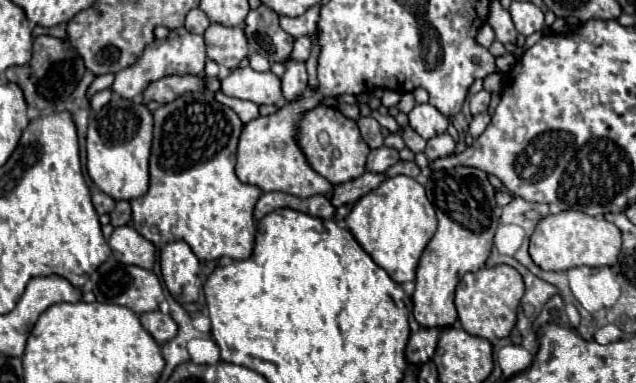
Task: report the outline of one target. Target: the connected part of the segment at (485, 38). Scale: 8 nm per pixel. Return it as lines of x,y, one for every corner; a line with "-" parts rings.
484,23
478,30
476,41
485,48
489,48
496,40
495,33
489,24

